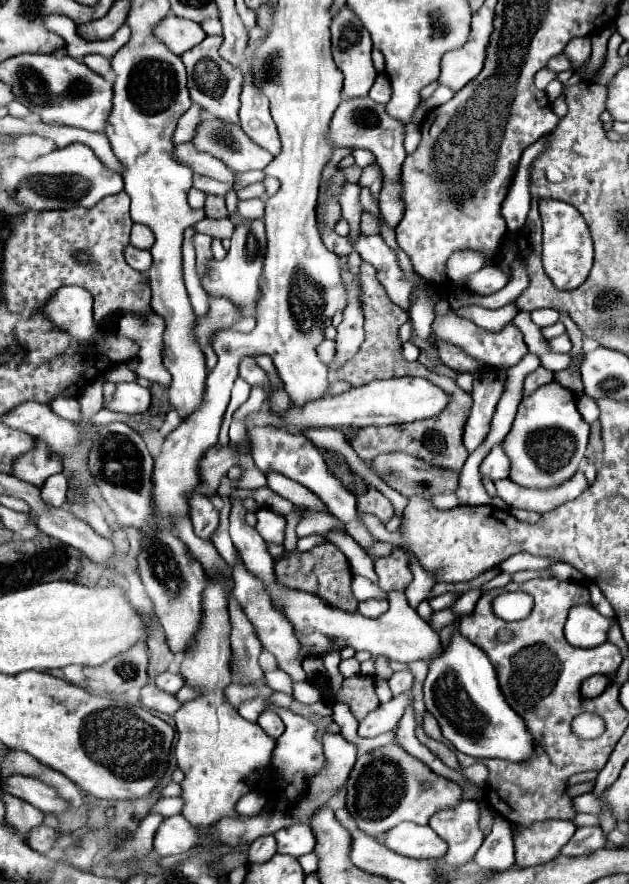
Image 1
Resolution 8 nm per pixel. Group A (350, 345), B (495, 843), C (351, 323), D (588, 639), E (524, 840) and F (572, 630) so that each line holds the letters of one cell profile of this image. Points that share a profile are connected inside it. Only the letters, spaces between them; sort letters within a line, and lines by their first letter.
A C
B
D F
E

